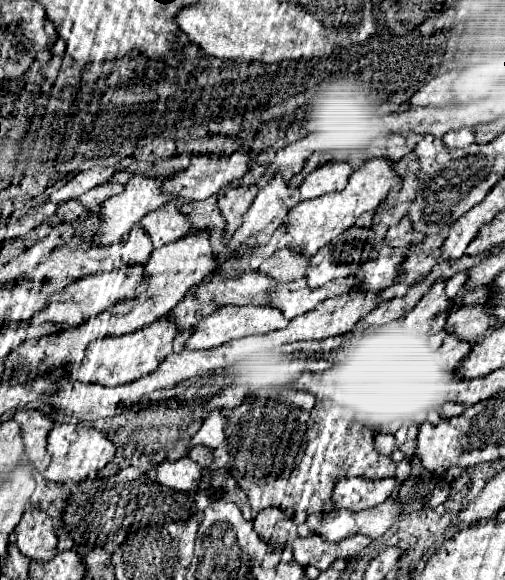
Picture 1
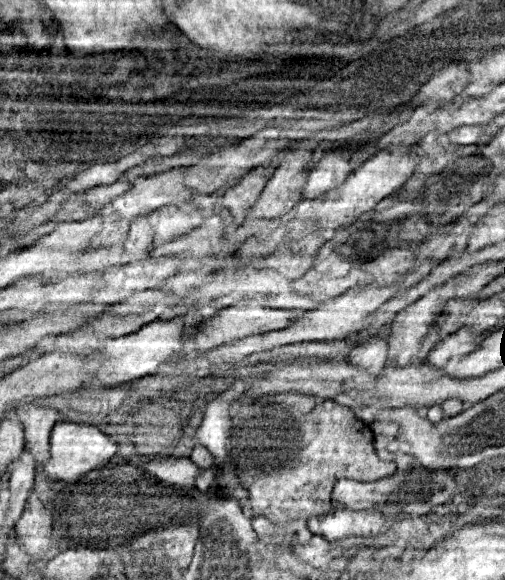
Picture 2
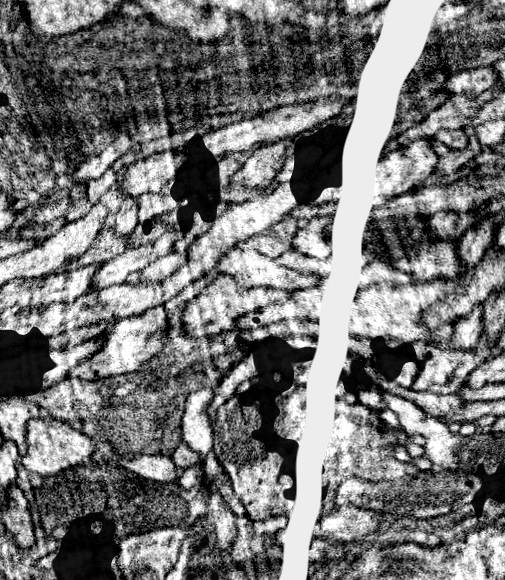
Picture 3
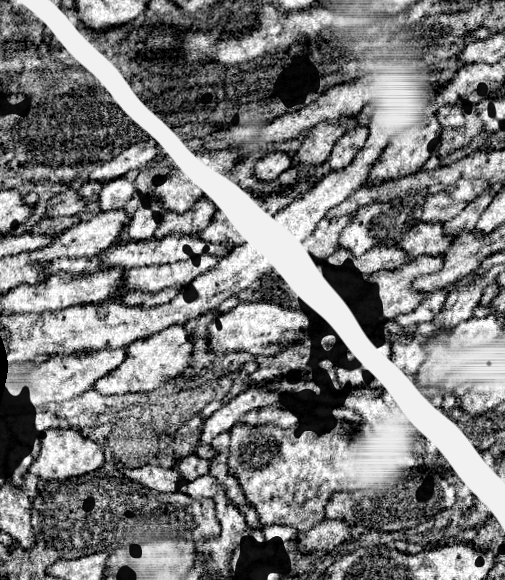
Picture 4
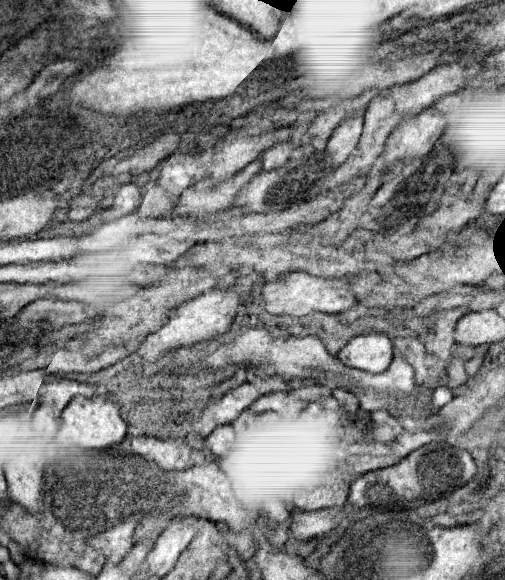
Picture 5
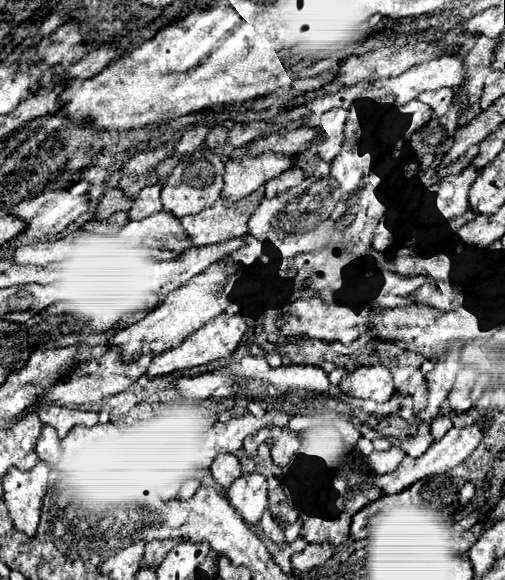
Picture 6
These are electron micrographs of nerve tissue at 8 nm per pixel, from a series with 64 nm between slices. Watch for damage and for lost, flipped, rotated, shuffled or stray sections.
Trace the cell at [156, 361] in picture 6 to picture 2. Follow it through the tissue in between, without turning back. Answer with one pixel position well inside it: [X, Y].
[128, 358]

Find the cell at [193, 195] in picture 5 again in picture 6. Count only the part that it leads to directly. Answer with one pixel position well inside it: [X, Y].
[224, 222]

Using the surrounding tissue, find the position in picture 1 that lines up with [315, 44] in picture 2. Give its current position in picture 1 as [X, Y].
[315, 44]

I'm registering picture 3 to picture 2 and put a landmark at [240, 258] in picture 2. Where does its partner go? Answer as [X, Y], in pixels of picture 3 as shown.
[208, 240]

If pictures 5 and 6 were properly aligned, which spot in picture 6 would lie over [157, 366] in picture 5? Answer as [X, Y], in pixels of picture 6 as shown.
[159, 396]

